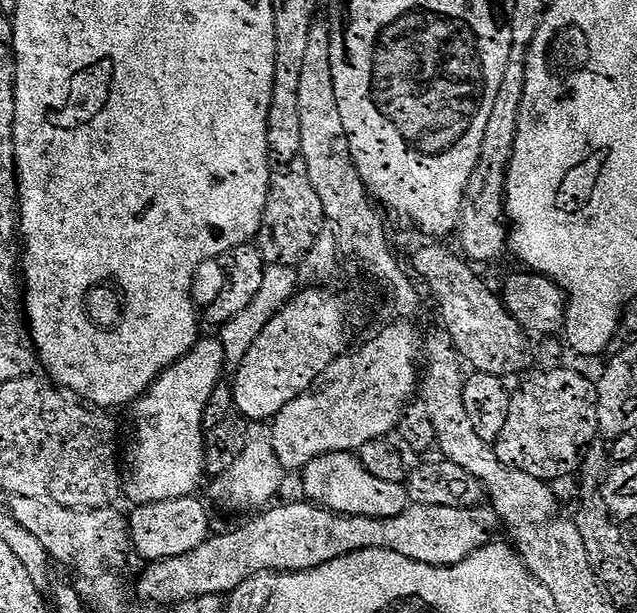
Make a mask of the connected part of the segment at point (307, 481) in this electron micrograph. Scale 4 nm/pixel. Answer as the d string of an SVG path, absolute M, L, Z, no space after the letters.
M355 453L318 456L304 466L302 477L304 477L303 497L312 505L333 510L336 514L389 518L398 516L410 505L404 482L378 480L378 476L370 476L370 472L362 468L360 459Z

